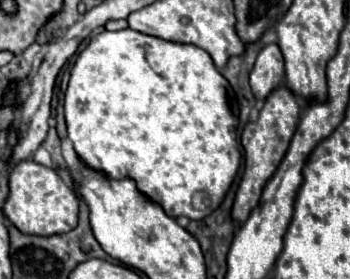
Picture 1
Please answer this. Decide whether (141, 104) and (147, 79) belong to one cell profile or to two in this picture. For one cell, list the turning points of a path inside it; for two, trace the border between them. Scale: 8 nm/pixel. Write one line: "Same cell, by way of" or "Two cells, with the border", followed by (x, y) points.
Same cell, by way of (145, 92)

